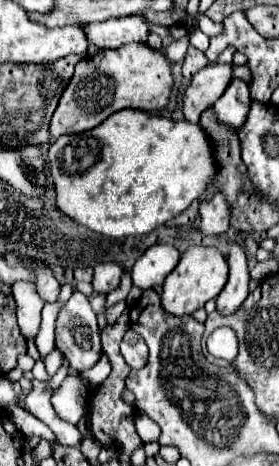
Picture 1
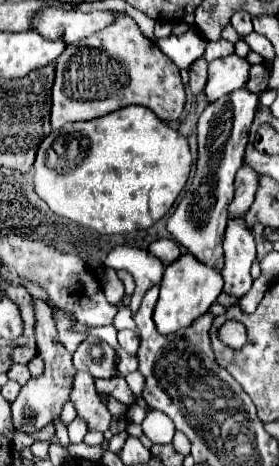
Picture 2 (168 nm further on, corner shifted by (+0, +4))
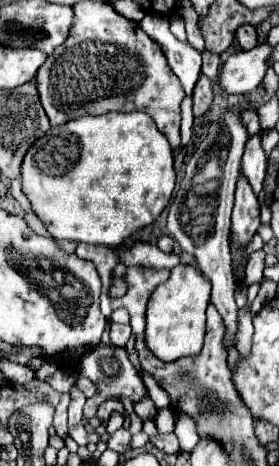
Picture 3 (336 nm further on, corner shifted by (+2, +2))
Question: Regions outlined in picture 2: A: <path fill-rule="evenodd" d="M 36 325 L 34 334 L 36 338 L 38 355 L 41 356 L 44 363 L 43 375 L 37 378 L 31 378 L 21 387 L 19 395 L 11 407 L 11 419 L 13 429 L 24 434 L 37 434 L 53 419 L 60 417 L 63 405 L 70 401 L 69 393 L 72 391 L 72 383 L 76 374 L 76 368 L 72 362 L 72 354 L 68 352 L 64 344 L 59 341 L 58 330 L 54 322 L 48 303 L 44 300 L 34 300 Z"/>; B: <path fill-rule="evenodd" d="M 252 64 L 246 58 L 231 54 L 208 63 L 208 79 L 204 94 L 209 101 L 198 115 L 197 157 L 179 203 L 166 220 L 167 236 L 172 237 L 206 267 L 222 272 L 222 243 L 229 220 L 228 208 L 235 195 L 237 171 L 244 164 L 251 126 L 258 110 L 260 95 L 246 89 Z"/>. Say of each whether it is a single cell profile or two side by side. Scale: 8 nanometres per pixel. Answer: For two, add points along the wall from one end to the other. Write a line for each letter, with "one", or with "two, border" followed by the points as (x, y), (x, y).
A: one
B: two, border (245, 87), (242, 86), (234, 89), (209, 102)

